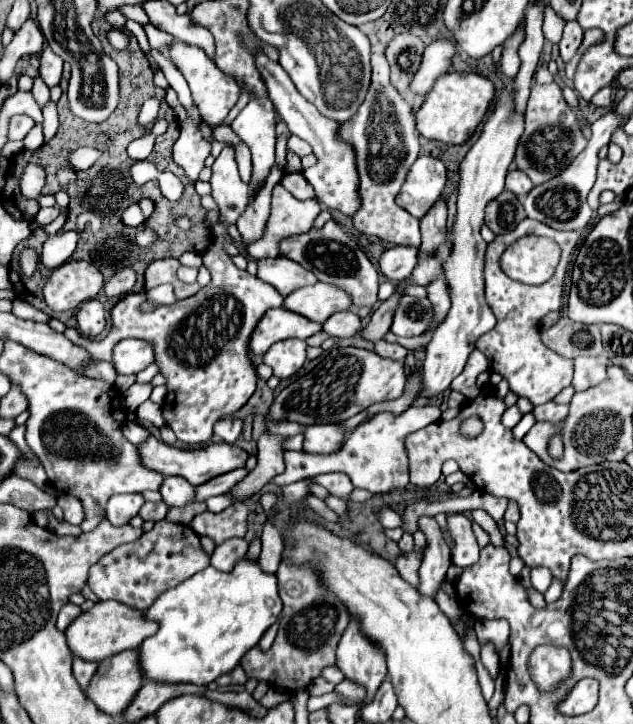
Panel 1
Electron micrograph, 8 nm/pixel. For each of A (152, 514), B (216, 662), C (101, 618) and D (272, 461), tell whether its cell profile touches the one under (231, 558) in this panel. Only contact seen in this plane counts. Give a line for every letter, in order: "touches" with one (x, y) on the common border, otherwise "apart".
A: apart
B: touches (223, 570)
C: apart
D: apart

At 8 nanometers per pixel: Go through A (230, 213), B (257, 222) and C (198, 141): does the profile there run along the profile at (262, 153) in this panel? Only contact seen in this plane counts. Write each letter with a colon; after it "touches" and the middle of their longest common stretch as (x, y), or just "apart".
A: touches (248, 190)
B: touches (263, 180)
C: apart

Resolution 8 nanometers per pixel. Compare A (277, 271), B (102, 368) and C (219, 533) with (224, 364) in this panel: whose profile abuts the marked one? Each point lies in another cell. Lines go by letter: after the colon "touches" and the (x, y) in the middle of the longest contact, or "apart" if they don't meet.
A: touches (270, 284)
B: touches (103, 360)
C: apart

